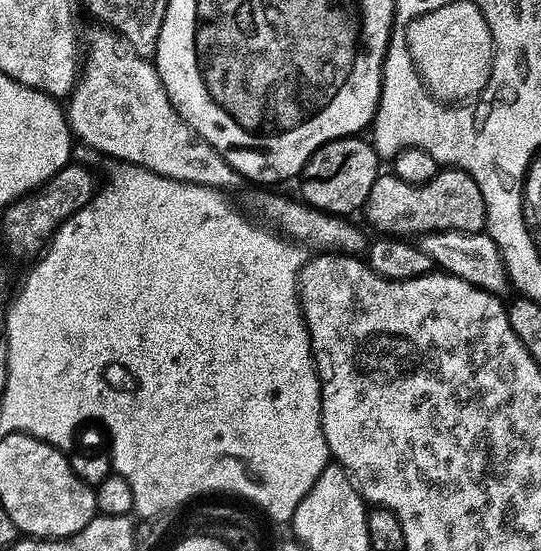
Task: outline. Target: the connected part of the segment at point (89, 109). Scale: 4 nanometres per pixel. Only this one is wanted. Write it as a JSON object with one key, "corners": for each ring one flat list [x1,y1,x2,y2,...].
{"corners":[[107,28,99,31,91,38,91,43,85,46,85,65,81,70,79,85,69,99,66,107,67,119,70,122,74,137,92,146,99,154,108,154,115,162,127,162,130,166,140,166,157,176,165,176,169,180,184,182,190,186,204,186,210,190,231,192,239,185,244,185,245,179,225,161,173,108,169,100,169,92,159,75,159,67,154,61,136,54,118,34]]}

